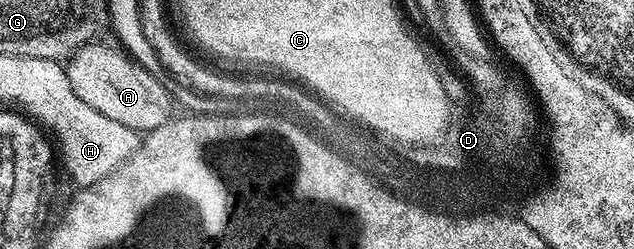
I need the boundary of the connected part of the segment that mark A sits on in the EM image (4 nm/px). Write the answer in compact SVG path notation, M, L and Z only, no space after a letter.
M96 40L82 46L66 59L65 69L69 84L73 84L73 92L77 92L89 108L97 108L101 116L109 116L109 120L117 120L117 124L125 124L125 128L136 132L156 130L168 122L173 114L171 93L122 49L114 45L102 46L101 42Z

